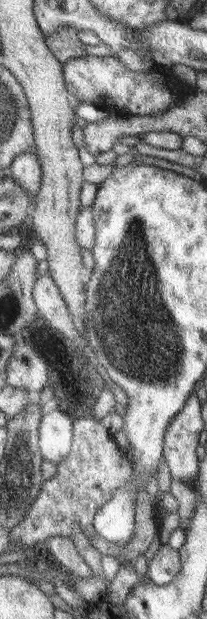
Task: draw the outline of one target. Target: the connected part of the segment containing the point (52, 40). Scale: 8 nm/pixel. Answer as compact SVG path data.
M63 26L60 30L44 36L46 46L63 65L76 57L87 55L84 44L78 37L78 32L75 28Z

